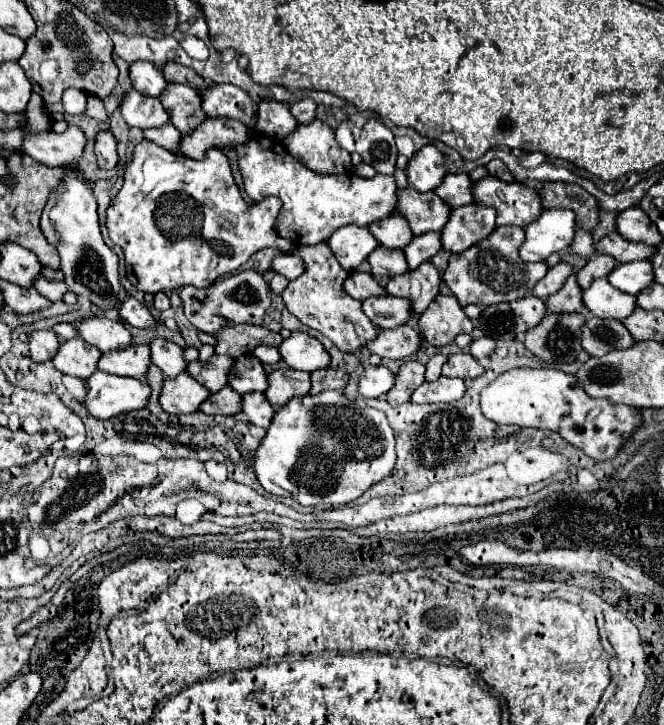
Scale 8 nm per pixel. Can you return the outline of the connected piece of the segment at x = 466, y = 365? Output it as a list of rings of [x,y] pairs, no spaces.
[[[455,353],[449,355],[449,361],[445,361],[443,365],[443,375],[445,377],[461,377],[461,379],[475,379],[483,373],[485,369],[479,365],[479,361],[475,357],[471,357],[469,353]]]

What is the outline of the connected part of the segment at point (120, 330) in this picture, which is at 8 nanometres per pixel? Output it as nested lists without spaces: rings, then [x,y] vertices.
[[[85,317],[79,319],[75,327],[79,337],[101,349],[101,353],[131,345],[131,333],[121,321],[111,321],[107,317]]]

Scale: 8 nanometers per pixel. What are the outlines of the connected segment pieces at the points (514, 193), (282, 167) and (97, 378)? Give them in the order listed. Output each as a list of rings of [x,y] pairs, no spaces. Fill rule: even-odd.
[[[483,177],[473,183],[471,193],[477,205],[495,207],[496,226],[525,227],[543,211],[537,191],[523,187],[517,181],[507,183],[497,177]]]
[[[255,133],[247,143],[237,145],[235,153],[239,159],[237,163],[243,175],[245,193],[255,203],[267,195],[275,195],[283,201],[277,217],[277,233],[295,245],[321,243],[343,225],[355,223],[359,227],[367,227],[375,219],[385,219],[395,211],[397,185],[393,175],[377,173],[371,179],[363,179],[351,171],[341,175],[319,175],[295,161],[279,139],[259,133]]]
[[[95,371],[85,379],[87,395],[83,407],[97,419],[111,419],[119,413],[143,409],[147,405],[151,387],[135,377],[117,377],[105,371]]]

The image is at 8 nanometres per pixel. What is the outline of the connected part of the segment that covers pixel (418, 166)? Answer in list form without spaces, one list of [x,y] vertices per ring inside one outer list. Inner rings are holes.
[[[425,145],[425,149],[419,149],[407,163],[409,185],[413,185],[421,193],[433,191],[445,177],[443,161],[445,159],[435,145]]]

